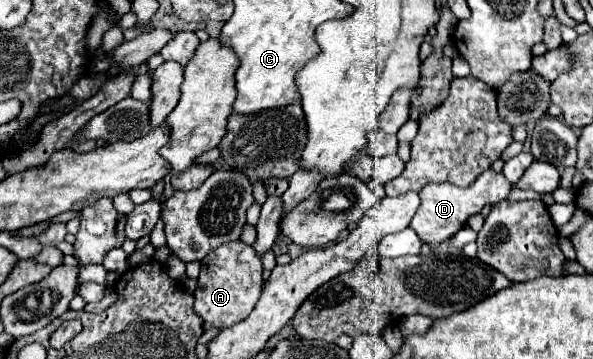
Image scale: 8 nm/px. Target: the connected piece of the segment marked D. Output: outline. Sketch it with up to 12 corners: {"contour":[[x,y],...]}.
{"contour":[[485,170],[471,186],[427,184],[411,228],[425,244],[457,234],[511,184]]}

